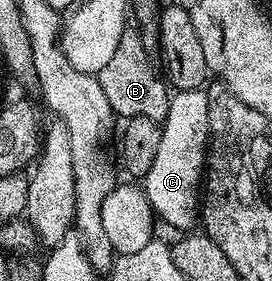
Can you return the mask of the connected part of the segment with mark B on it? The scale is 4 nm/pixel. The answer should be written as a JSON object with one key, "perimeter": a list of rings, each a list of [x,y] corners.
{"perimeter":[[[127,27],[118,40],[114,56],[97,74],[101,91],[105,91],[105,99],[109,99],[109,107],[120,118],[144,117],[160,123],[166,119],[172,94],[156,62],[155,65],[151,62],[151,57],[152,50],[145,47],[142,32],[138,28]]]}

